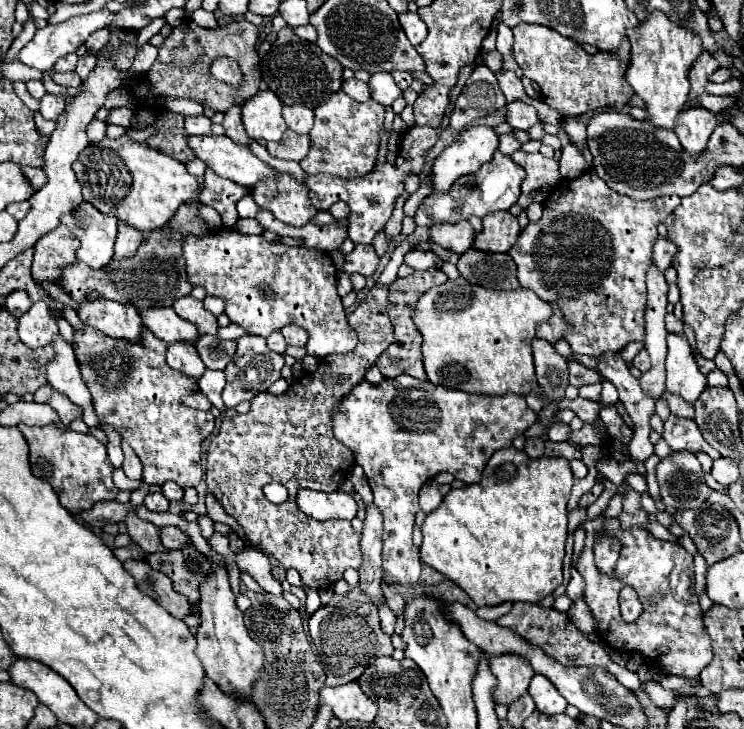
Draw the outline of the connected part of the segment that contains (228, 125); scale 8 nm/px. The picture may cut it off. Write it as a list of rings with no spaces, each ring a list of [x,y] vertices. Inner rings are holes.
[[[232,106],[226,116],[224,116],[224,134],[234,142],[234,144],[242,144],[242,146],[250,146],[252,140],[248,138],[248,134],[244,132],[242,126],[242,118],[240,118],[240,106]]]

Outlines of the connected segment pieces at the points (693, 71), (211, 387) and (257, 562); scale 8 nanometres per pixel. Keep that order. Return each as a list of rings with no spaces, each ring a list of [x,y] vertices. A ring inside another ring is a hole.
[[[702,52],[698,56],[698,60],[692,64],[692,68],[688,72],[688,78],[690,78],[690,84],[692,84],[692,88],[690,88],[692,100],[696,100],[700,94],[704,94],[704,86],[708,84],[708,76],[718,68],[720,68],[720,64],[712,54]]]
[[[206,369],[204,376],[199,379],[199,390],[208,396],[212,405],[223,411],[226,406],[222,400],[221,393],[226,385],[226,376],[224,371]]]
[[[244,548],[244,550],[236,556],[236,562],[238,562],[240,570],[248,572],[248,574],[260,584],[262,590],[266,590],[266,592],[270,592],[270,594],[282,594],[280,582],[272,576],[272,564],[270,564],[270,560],[268,560],[262,552]]]

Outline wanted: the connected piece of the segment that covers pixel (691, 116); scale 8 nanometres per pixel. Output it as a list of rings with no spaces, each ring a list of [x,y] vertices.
[[[692,106],[678,114],[674,132],[676,132],[678,140],[682,142],[684,150],[694,156],[706,148],[706,142],[716,126],[718,126],[718,122],[712,112],[708,112],[702,106]]]

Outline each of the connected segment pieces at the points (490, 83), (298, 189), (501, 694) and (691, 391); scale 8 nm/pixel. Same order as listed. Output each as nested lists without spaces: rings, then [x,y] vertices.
[[[476,66],[466,86],[462,88],[454,110],[450,114],[450,126],[462,130],[466,124],[488,116],[506,106],[504,94],[496,84],[496,76],[488,66]]]
[[[286,172],[260,180],[254,186],[252,198],[260,208],[270,210],[280,222],[290,226],[304,226],[316,214],[308,200],[308,186]]]
[[[502,654],[496,658],[490,658],[490,670],[496,676],[498,684],[492,692],[494,702],[498,704],[512,704],[512,700],[520,698],[534,676],[532,666],[526,658],[518,654]]]
[[[668,334],[666,356],[666,392],[682,396],[686,402],[694,400],[706,388],[706,376],[698,370],[692,348],[684,334]]]

